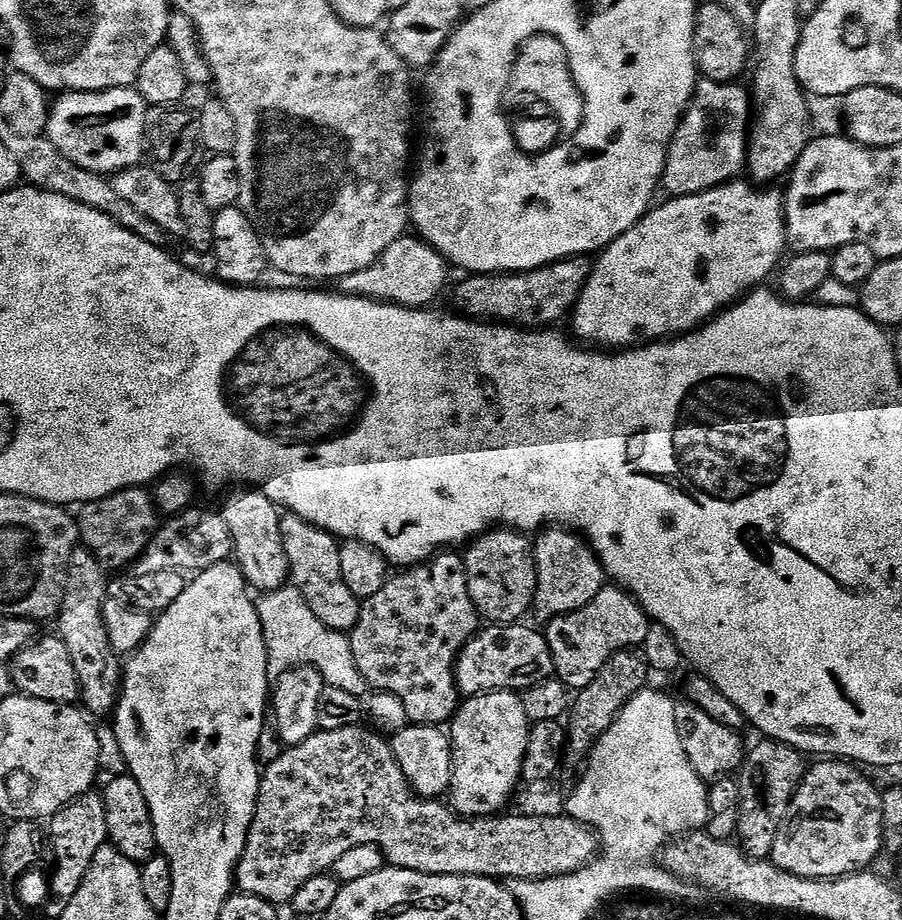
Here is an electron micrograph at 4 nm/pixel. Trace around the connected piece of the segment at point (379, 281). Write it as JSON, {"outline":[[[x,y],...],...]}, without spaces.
{"outline":[[[401,238],[389,246],[366,270],[358,270],[349,276],[339,277],[339,291],[350,296],[363,296],[369,300],[378,300],[386,304],[398,304],[401,308],[423,309],[432,306],[440,296],[440,291],[448,284],[450,265],[431,244],[423,239],[408,240]]]}

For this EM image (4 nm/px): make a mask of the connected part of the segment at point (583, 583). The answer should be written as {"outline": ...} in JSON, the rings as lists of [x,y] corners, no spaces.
{"outline":[[[552,526],[541,531],[535,537],[534,551],[536,554],[535,607],[537,609],[541,608],[548,615],[548,618],[567,616],[569,612],[582,610],[590,602],[594,602],[594,598],[598,598],[600,591],[605,588],[606,573],[604,565],[600,563],[600,557],[592,551],[592,545],[588,543],[583,535],[577,534],[564,526]]]}

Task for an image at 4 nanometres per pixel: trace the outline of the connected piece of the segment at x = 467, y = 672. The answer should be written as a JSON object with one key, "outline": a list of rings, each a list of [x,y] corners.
{"outline":[[[517,622],[488,626],[485,632],[483,629],[465,644],[460,659],[456,661],[456,681],[465,697],[497,690],[527,690],[555,673],[556,659],[552,656],[547,635],[541,629],[539,632],[526,625],[527,623]]]}

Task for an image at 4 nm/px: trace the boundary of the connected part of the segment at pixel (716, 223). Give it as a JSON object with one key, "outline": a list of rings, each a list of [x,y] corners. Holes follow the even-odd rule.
{"outline":[[[736,180],[733,184],[722,185],[721,188],[708,188],[705,192],[694,193],[693,196],[680,196],[677,200],[668,200],[661,208],[656,206],[649,210],[633,228],[626,230],[626,234],[622,234],[615,242],[603,249],[598,256],[600,261],[598,259],[595,261],[592,277],[589,278],[586,286],[581,290],[580,296],[576,300],[576,307],[570,313],[570,321],[572,320],[577,334],[581,336],[579,339],[584,342],[597,340],[600,343],[597,345],[600,346],[606,346],[602,344],[613,344],[611,347],[616,350],[623,349],[625,346],[640,346],[645,342],[660,342],[665,338],[672,338],[677,334],[687,333],[697,326],[703,325],[709,318],[715,317],[721,310],[727,309],[741,294],[763,285],[760,283],[775,270],[776,263],[780,260],[780,255],[786,252],[785,197],[780,192],[776,193],[772,186],[765,187],[768,188],[765,192],[759,192],[758,189],[751,188],[751,186],[756,186],[753,186],[751,183],[748,184],[743,184],[742,181]],[[640,284],[660,284],[660,292],[643,292],[640,289]]]}

